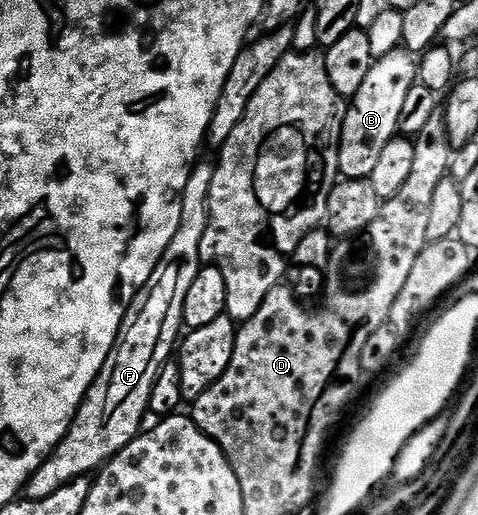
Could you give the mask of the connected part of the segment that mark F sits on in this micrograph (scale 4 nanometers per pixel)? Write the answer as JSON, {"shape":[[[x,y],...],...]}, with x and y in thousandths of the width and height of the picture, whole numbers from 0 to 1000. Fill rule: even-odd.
{"shape":[[[410,315],[387,359],[379,437],[370,437],[370,452],[362,468],[354,468],[354,483],[345,483],[328,522],[274,588],[249,641],[241,676],[228,685],[211,724],[199,734],[199,746],[165,788],[165,800],[157,804],[157,816],[140,835],[140,847],[119,862],[59,934],[54,967],[92,969],[119,957],[119,950],[128,950],[138,938],[205,917],[218,899],[228,897],[293,843],[301,827],[299,812],[310,812],[312,806],[312,771],[320,763],[333,720],[360,695],[377,664],[379,645],[385,641],[387,569],[395,569],[395,553],[404,553],[404,538],[412,538],[421,517],[416,485],[421,460],[429,460],[437,429],[437,367],[450,334],[439,315],[425,315]]]}

